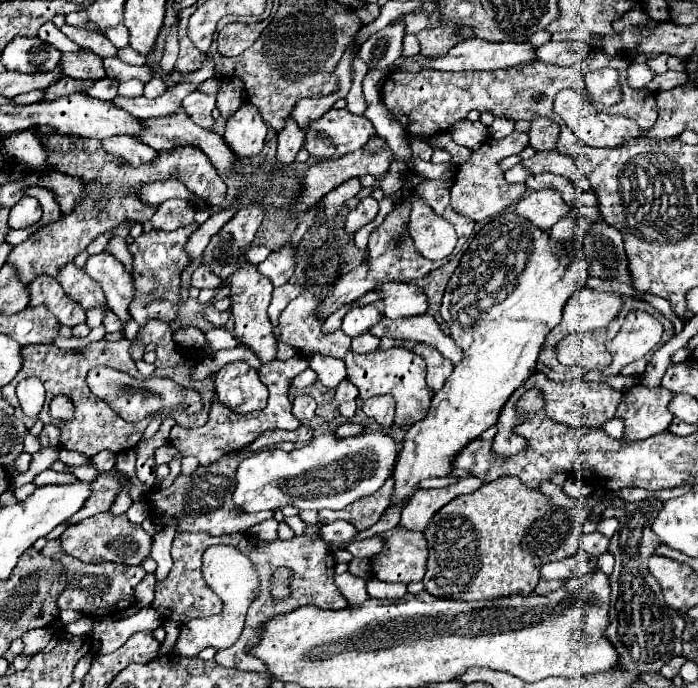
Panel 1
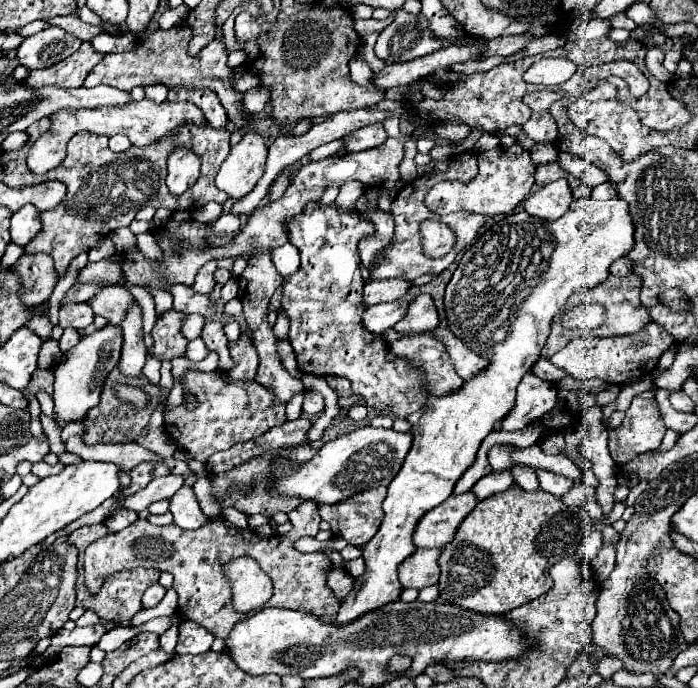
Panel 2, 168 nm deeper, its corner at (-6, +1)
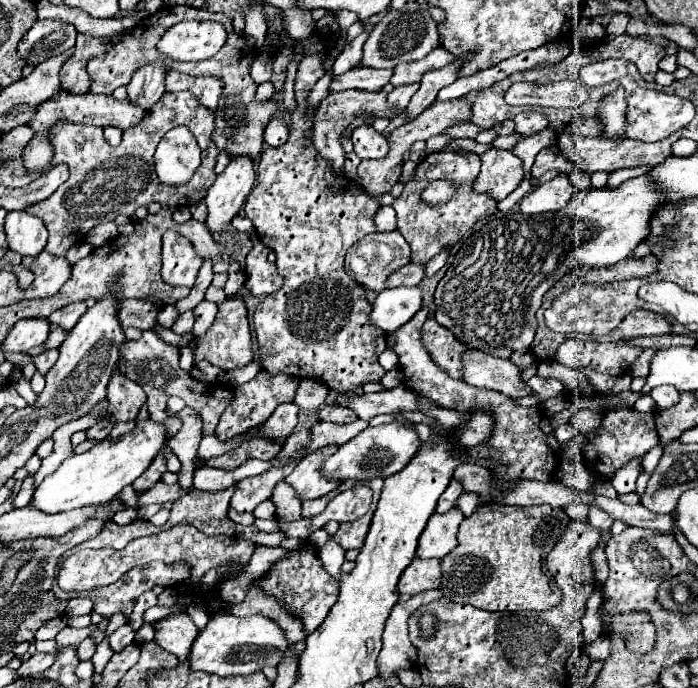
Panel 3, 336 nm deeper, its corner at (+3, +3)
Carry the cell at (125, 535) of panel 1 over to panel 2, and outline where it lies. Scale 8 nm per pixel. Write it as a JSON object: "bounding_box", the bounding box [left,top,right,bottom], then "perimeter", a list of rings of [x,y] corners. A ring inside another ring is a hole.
{"bounding_box":[85,502,341,640],"perimeter":[[[303,502],[288,514],[292,529],[283,536],[273,536],[269,540],[261,540],[251,530],[241,530],[231,526],[227,520],[209,520],[205,526],[197,530],[181,530],[175,524],[169,526],[153,526],[147,520],[137,520],[125,530],[95,540],[85,550],[85,586],[91,594],[97,594],[107,576],[125,570],[125,568],[159,568],[175,578],[175,592],[179,594],[179,612],[189,620],[205,626],[213,636],[225,640],[233,626],[239,620],[249,618],[251,614],[239,614],[231,604],[231,590],[227,578],[221,578],[221,566],[239,556],[249,556],[257,560],[263,572],[273,582],[273,596],[265,606],[279,608],[297,608],[301,612],[311,612],[321,618],[321,622],[331,622],[337,616],[341,602],[327,588],[325,578],[331,570],[331,560],[323,552],[301,554],[293,548],[293,542],[303,536],[315,536],[319,532],[319,514],[315,502]]]}

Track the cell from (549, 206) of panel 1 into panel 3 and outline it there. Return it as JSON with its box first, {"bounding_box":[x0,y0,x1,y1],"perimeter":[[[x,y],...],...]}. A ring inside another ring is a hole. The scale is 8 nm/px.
{"bounding_box":[520,176,574,214],"perimeter":[[[556,176],[538,188],[534,188],[528,196],[520,200],[520,210],[524,214],[538,214],[538,212],[556,212],[562,210],[568,200],[574,196],[574,186],[570,184],[568,176]]]}

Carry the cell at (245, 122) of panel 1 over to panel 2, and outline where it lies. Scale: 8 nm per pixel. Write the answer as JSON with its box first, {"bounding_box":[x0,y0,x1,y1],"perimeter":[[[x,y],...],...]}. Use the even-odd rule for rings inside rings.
{"bounding_box":[217,130,267,202],"perimeter":[[[249,130],[243,134],[243,140],[231,148],[231,154],[223,162],[217,174],[217,186],[223,190],[231,202],[241,200],[253,186],[257,186],[261,174],[265,172],[267,148],[263,138]]]}

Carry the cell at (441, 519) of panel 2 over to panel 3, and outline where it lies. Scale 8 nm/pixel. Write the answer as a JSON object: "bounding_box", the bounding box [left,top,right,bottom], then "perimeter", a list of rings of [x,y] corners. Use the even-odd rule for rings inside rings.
{"bounding_box":[416,508,464,558],"perimeter":[[[452,508],[446,514],[434,512],[420,534],[416,556],[420,558],[442,558],[456,548],[456,532],[464,514],[460,508]]]}

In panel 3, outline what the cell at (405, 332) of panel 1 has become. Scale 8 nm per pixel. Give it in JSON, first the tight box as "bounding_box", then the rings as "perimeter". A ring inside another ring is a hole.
{"bounding_box":[462,350,532,398],"perimeter":[[[466,350],[462,356],[462,380],[466,384],[496,390],[508,398],[528,396],[532,388],[520,378],[520,368],[506,358],[486,354],[482,350]]]}

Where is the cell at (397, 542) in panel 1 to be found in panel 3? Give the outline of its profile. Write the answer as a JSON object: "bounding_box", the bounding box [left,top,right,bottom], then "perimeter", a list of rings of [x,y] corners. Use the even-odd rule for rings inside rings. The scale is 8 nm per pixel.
{"bounding_box":[398,556,442,596],"perimeter":[[[416,556],[412,560],[412,564],[408,564],[408,568],[402,572],[402,576],[398,580],[398,592],[414,596],[418,592],[438,588],[440,578],[442,578],[440,560],[436,560],[436,558],[424,560],[424,558]]]}

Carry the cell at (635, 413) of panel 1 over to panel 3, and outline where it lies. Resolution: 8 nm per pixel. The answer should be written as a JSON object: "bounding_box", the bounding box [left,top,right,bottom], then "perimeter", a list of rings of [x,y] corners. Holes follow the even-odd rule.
{"bounding_box":[584,408,658,476],"perimeter":[[[634,408],[612,410],[604,414],[600,434],[594,440],[586,442],[584,458],[592,472],[600,476],[610,476],[612,472],[622,468],[630,458],[644,456],[656,444],[658,444],[658,432],[656,432],[652,414],[642,414],[642,412],[636,412]]]}

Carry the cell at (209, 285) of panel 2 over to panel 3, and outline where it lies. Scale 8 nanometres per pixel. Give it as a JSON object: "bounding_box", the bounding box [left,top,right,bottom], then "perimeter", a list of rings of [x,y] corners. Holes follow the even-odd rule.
{"bounding_box":[162,234,202,288],"perimeter":[[[164,234],[162,246],[162,278],[172,286],[188,286],[192,288],[202,266],[202,258],[192,250],[192,244],[176,234]]]}

